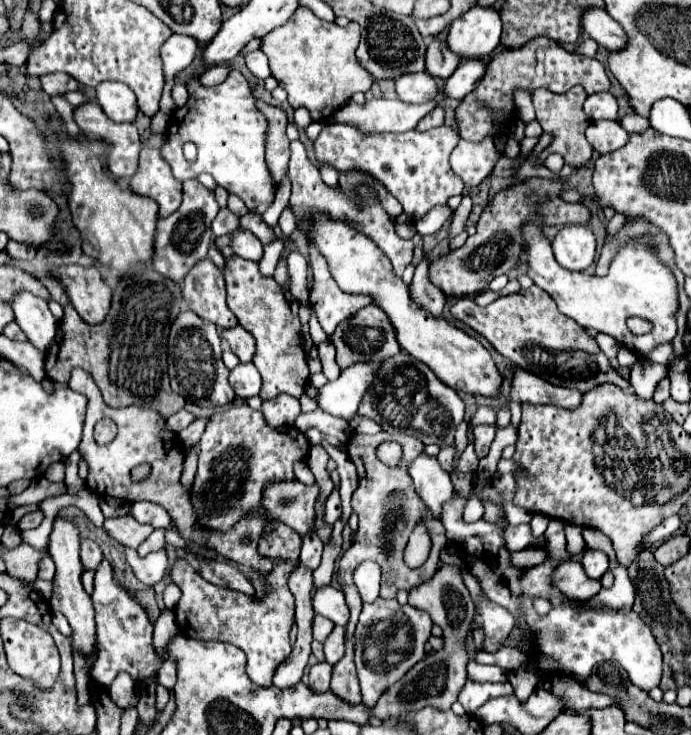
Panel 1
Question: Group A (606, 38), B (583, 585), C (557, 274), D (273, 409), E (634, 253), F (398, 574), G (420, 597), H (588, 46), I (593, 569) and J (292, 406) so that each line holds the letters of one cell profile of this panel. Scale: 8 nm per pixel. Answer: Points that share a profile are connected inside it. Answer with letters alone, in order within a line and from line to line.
A
B
C E
D J
F
G
H
I

